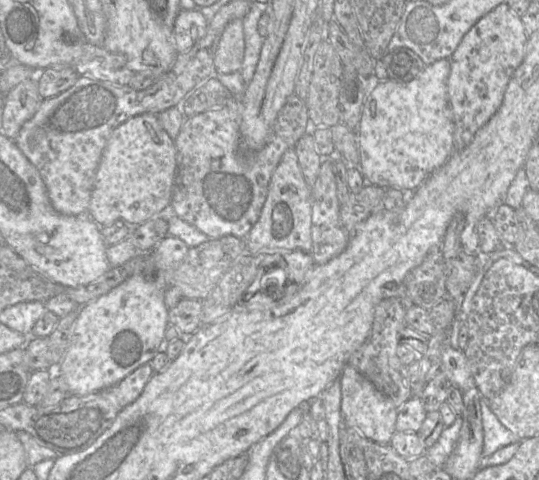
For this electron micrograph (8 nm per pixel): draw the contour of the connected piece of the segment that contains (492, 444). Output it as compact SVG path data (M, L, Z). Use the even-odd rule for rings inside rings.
M482 397L481 413L483 426L483 450L482 458L488 458L497 450L513 443L520 443L522 440L508 430L492 412L488 400Z

